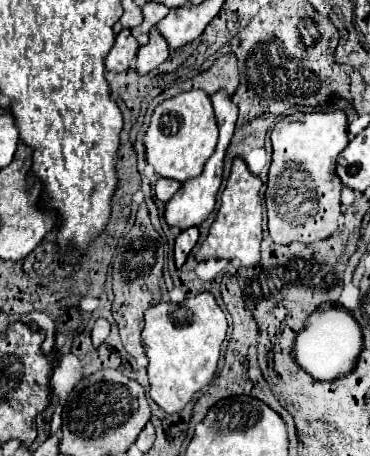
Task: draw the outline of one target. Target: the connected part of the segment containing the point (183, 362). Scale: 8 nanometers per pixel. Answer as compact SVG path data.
M201 292L193 298L183 300L181 304L173 304L173 302L155 304L145 312L145 328L141 334L141 342L149 358L149 366L147 366L149 384L151 384L149 396L167 414L179 414L191 402L195 392L211 384L211 380L217 374L217 362L221 356L221 344L225 340L225 334L227 334L227 318L211 292Z

